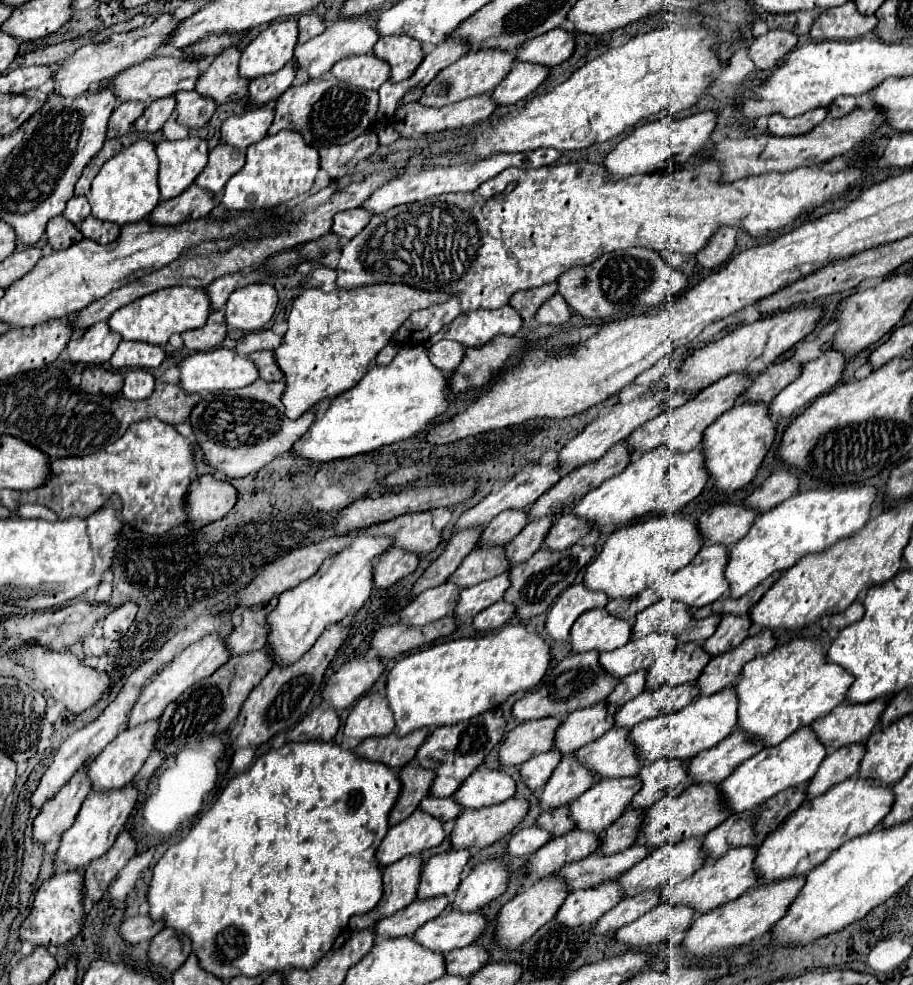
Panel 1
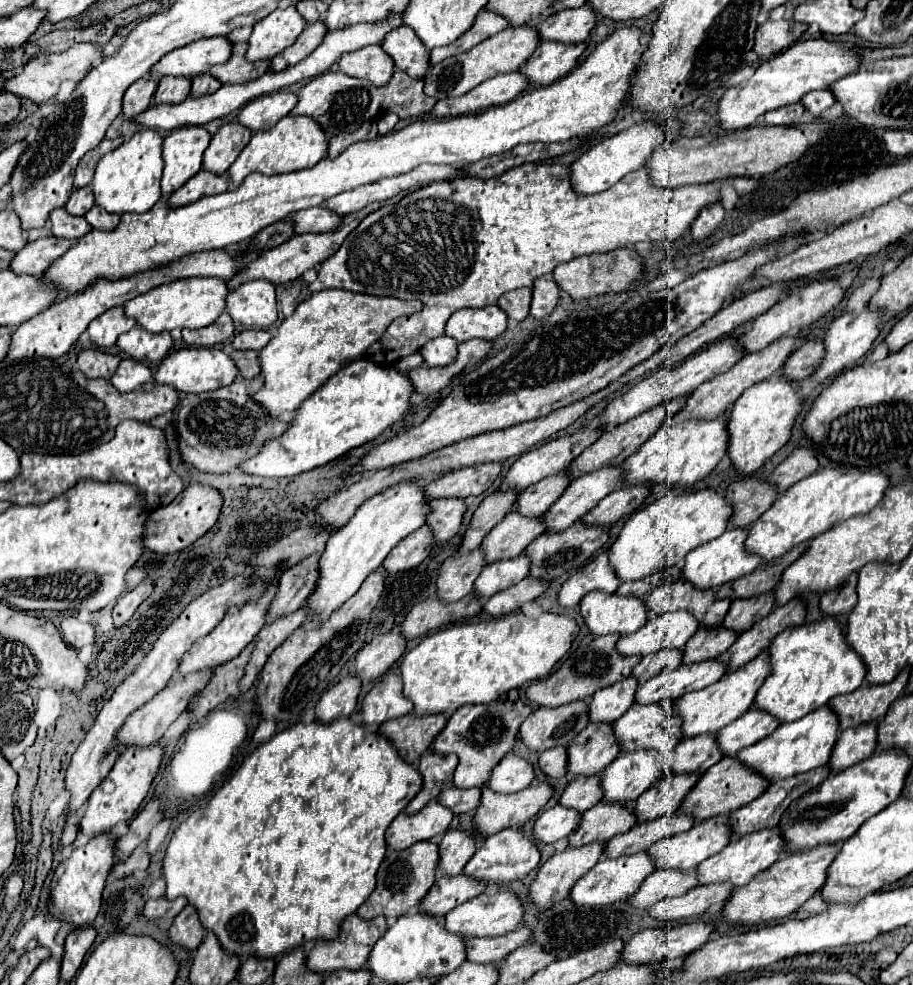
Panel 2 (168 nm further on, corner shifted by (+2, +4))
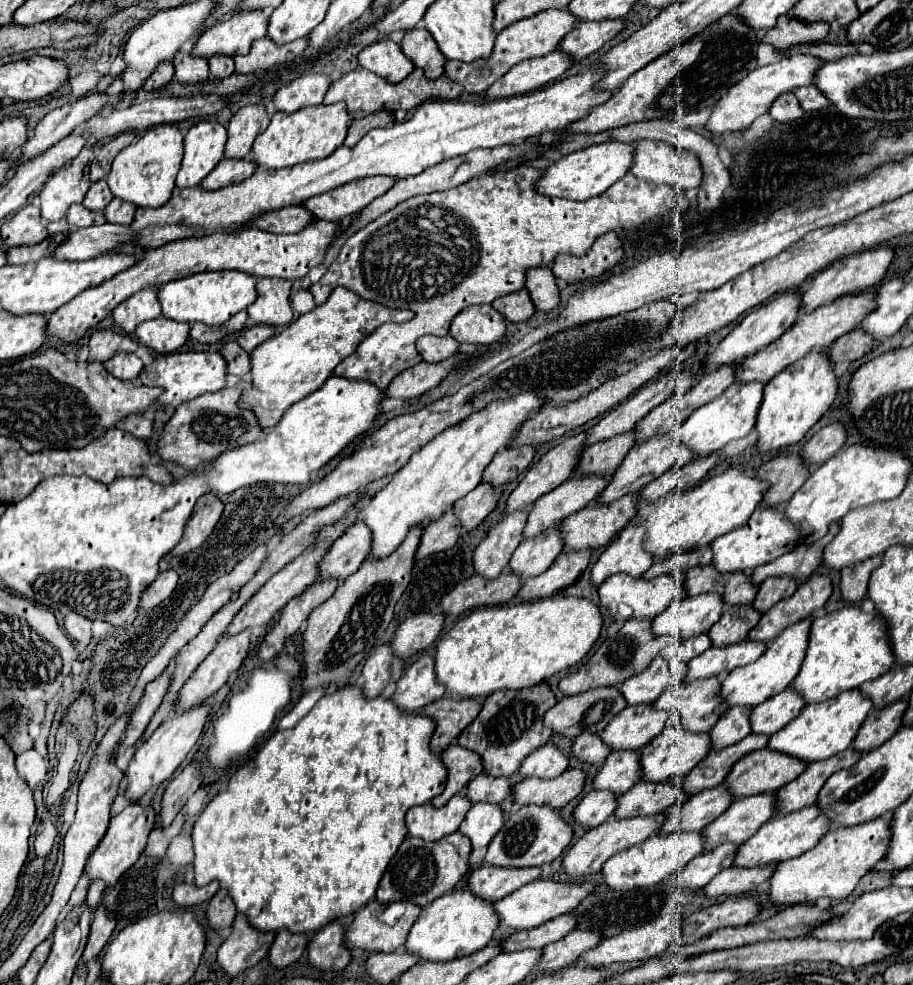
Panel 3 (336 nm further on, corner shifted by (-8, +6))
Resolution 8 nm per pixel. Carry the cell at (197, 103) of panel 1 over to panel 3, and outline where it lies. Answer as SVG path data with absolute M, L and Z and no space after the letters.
M214 54L210 58L210 76L212 78L228 78L234 72L234 58L224 54Z

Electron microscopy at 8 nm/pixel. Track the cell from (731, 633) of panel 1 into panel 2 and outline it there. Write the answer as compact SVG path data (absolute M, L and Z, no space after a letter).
M760 594L756 598L746 598L746 600L734 600L726 618L724 618L724 628L742 634L750 630L758 620L762 620L770 610L774 610L774 596L772 594Z

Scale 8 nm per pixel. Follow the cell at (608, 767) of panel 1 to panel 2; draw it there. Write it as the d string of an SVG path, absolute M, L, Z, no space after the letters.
M664 700L658 706L638 706L634 704L624 716L620 716L612 724L612 732L616 742L620 744L620 752L634 752L634 750L654 750L666 754L670 748L676 748L678 740L678 720L670 716L672 700Z

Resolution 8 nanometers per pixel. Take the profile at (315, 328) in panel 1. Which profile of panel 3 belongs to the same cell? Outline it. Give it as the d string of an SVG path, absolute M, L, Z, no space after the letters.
M336 288L322 306L302 314L294 324L288 324L278 336L262 342L250 354L252 388L242 392L238 406L250 410L262 430L276 426L284 410L312 394L312 390L318 390L332 370L348 358L372 330L386 322L408 322L412 316L410 310L390 310L378 302L360 298L348 288Z

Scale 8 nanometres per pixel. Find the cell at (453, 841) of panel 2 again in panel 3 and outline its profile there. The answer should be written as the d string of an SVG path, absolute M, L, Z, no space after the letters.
M476 802L466 814L460 832L470 838L474 848L480 848L488 846L488 842L498 834L502 826L504 826L504 812L500 804Z

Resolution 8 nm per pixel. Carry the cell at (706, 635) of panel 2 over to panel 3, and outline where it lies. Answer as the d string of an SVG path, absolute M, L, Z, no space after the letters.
M752 604L744 606L730 606L720 620L710 628L710 638L714 646L736 644L748 638L748 632L758 624L760 612Z

